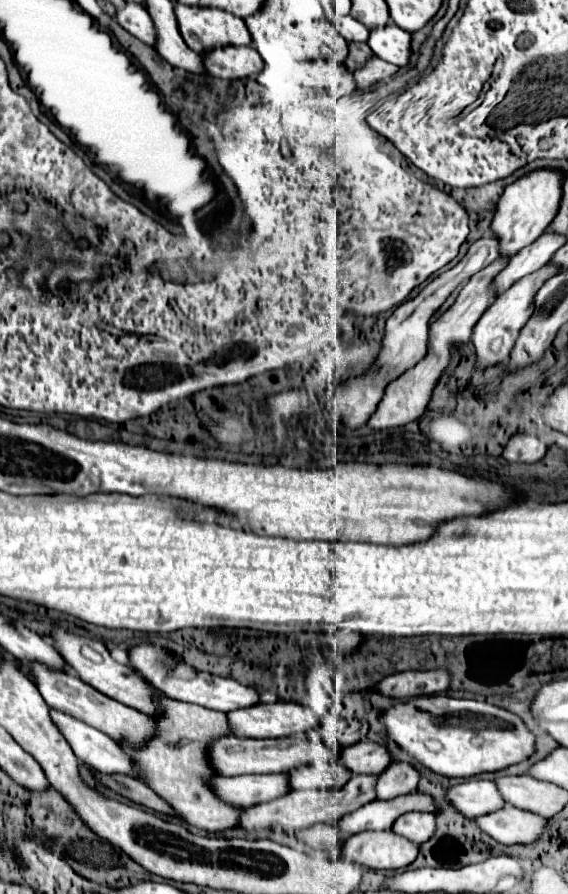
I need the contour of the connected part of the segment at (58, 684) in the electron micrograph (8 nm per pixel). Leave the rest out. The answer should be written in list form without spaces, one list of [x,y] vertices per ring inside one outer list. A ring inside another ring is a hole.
[[[29,660],[25,664],[31,668],[31,676],[35,680],[35,686],[39,688],[41,696],[45,698],[45,702],[51,708],[67,710],[69,714],[75,714],[75,718],[85,718],[85,722],[89,726],[95,726],[97,730],[105,732],[113,740],[125,740],[125,742],[131,742],[131,744],[139,744],[145,738],[151,738],[155,724],[149,716],[141,714],[139,710],[133,710],[133,708],[129,708],[121,702],[107,698],[105,694],[97,692],[93,686],[79,680],[79,676],[75,676],[69,670],[51,670],[41,662],[29,662]]]

